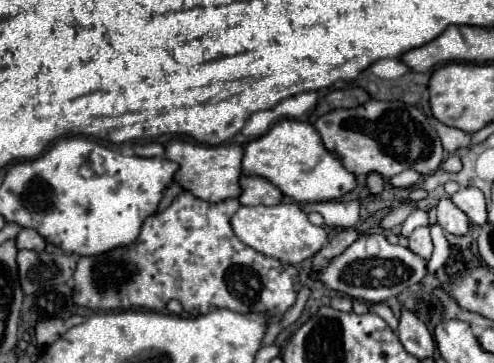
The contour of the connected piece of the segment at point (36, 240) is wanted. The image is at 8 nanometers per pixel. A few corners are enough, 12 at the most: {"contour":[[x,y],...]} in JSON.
{"contour":[[21,229],[19,249],[43,251],[45,239],[35,229]]}

